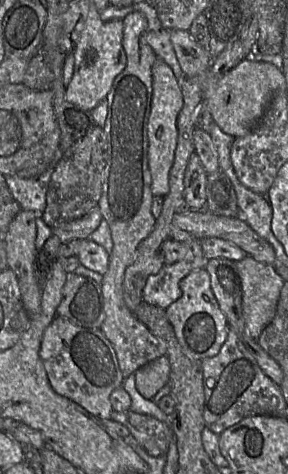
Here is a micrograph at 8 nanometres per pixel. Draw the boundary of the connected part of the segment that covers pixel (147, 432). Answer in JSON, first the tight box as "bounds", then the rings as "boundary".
{"bounds":[110,411,173,457],"boundary":[[[113,411],[110,420],[125,426],[142,448],[153,457],[166,455],[173,439],[169,423],[133,411]]]}

